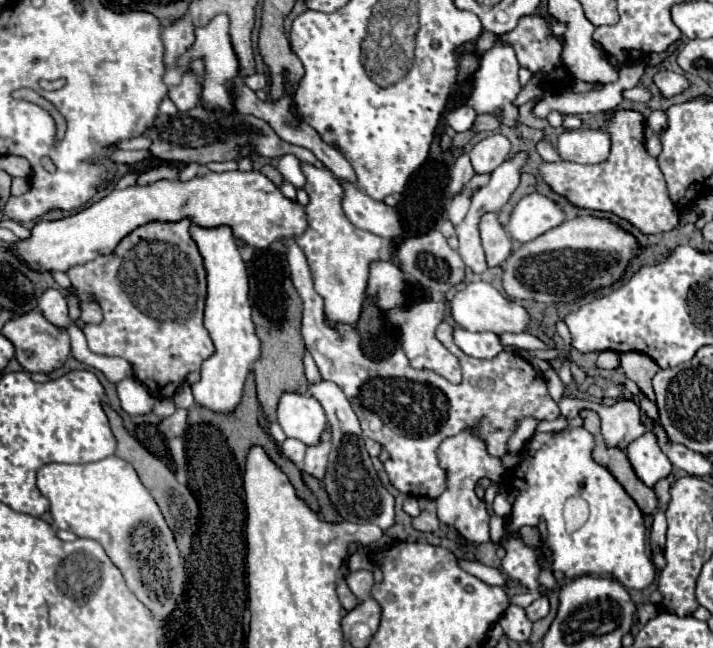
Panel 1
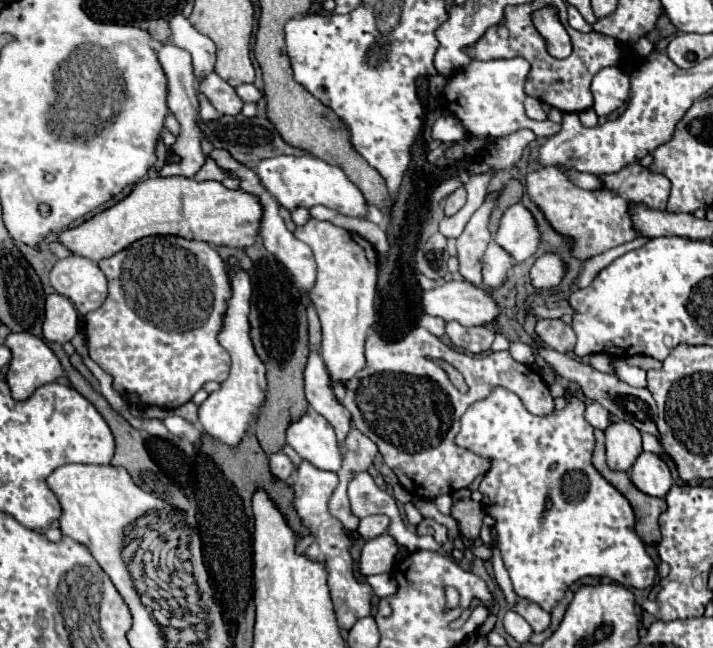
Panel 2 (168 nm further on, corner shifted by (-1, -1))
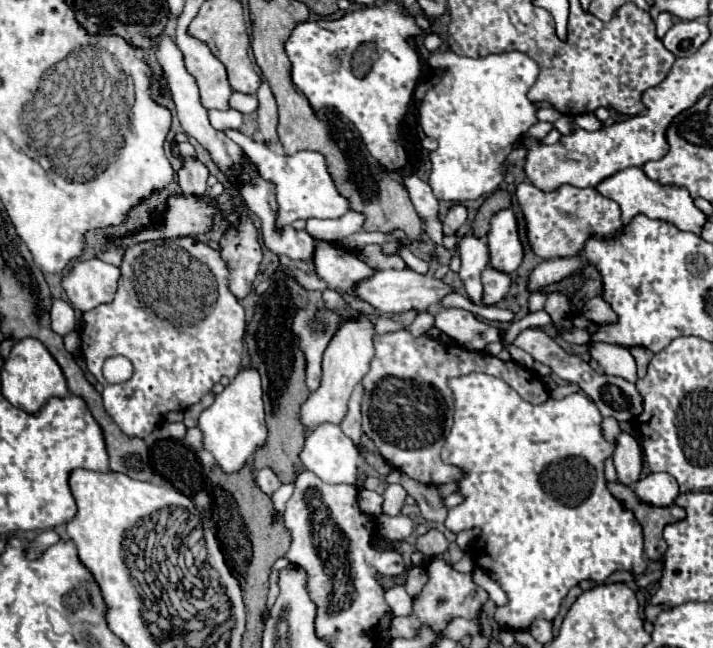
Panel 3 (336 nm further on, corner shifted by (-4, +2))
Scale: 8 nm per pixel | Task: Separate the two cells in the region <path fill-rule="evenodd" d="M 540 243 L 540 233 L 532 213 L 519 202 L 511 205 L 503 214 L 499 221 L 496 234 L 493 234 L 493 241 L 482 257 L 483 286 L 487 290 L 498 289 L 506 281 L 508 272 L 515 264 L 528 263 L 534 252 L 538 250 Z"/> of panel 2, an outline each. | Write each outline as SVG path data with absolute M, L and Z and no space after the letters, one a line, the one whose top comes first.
M519 202L511 205L502 214L493 241L512 257L514 264L528 263L540 243L540 233L532 213Z
M494 241L489 243L482 257L483 286L487 290L498 289L506 281L508 272L515 266L512 257Z

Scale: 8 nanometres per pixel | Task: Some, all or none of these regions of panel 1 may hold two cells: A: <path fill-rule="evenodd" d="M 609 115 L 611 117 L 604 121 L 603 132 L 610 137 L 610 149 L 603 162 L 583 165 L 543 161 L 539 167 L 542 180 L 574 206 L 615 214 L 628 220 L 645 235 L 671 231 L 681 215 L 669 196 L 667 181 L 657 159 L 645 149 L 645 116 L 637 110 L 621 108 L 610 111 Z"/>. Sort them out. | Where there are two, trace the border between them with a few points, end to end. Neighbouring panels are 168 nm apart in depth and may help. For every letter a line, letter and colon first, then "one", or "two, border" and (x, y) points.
A: one

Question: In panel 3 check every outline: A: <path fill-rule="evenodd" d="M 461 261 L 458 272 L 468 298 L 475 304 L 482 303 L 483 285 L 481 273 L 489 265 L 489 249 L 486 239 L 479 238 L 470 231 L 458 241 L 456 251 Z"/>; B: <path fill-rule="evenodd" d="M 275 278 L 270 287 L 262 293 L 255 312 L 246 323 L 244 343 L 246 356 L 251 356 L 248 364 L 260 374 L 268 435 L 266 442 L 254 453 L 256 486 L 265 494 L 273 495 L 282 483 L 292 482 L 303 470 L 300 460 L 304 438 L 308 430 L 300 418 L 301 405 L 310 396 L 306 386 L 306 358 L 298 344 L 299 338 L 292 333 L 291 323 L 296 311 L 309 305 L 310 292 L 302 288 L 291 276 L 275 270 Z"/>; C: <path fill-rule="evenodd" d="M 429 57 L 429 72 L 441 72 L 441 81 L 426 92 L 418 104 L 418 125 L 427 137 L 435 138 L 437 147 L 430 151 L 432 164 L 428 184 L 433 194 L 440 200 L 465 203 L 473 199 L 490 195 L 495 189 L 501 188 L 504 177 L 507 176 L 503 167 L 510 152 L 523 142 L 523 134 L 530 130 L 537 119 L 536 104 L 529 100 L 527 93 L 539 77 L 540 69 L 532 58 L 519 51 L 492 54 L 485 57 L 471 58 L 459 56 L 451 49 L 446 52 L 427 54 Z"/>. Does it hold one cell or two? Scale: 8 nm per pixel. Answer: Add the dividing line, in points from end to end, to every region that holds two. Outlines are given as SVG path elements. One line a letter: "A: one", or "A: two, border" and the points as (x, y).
A: one
B: two, border (255, 472), (262, 467), (270, 467), (276, 473), (281, 483)
C: one

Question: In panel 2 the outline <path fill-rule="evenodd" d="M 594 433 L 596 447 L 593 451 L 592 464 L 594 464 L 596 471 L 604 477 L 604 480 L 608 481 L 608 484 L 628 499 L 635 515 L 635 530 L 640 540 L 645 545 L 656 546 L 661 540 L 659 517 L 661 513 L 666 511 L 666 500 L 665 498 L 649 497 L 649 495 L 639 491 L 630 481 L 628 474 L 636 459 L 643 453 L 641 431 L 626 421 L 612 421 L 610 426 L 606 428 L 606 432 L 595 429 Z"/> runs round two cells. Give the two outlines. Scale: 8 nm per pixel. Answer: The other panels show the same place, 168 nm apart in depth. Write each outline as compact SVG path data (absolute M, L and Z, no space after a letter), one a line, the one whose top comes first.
M612 421L605 432L605 454L608 468L629 472L643 453L641 431L626 421Z
M599 429L595 433L595 451L593 451L592 464L596 471L604 477L608 484L622 493L628 499L635 515L635 530L645 545L657 545L661 540L659 531L660 514L666 511L665 498L649 497L634 486L627 472L612 471L608 468L605 454L605 432Z

